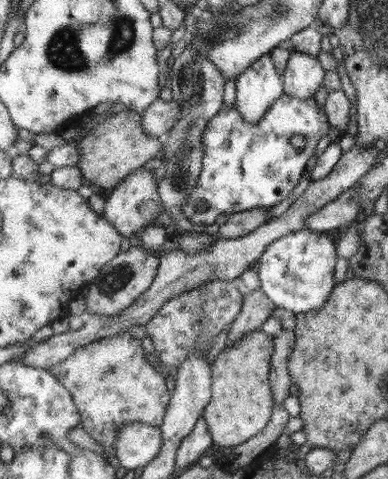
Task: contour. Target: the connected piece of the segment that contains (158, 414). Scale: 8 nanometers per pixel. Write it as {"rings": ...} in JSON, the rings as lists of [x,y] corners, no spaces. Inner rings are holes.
{"rings":[[[121,332],[117,333],[115,336],[111,336],[111,338],[103,338],[101,340],[95,340],[95,342],[91,342],[83,347],[79,347],[79,349],[75,350],[74,353],[69,356],[69,358],[65,359],[63,362],[52,366],[48,371],[55,376],[55,378],[59,381],[59,383],[63,384],[67,387],[67,390],[71,392],[71,396],[73,396],[73,402],[75,402],[75,406],[77,406],[77,410],[79,410],[79,414],[81,415],[81,421],[83,425],[83,429],[95,439],[99,443],[103,443],[105,449],[110,453],[114,454],[115,448],[114,443],[116,440],[116,435],[118,429],[125,424],[133,423],[133,422],[141,422],[146,423],[151,426],[160,426],[163,423],[163,418],[167,411],[167,407],[169,405],[170,392],[167,390],[166,381],[162,377],[160,371],[157,371],[156,366],[151,365],[145,359],[146,351],[142,347],[142,341],[139,339],[134,339],[129,332]]]}

